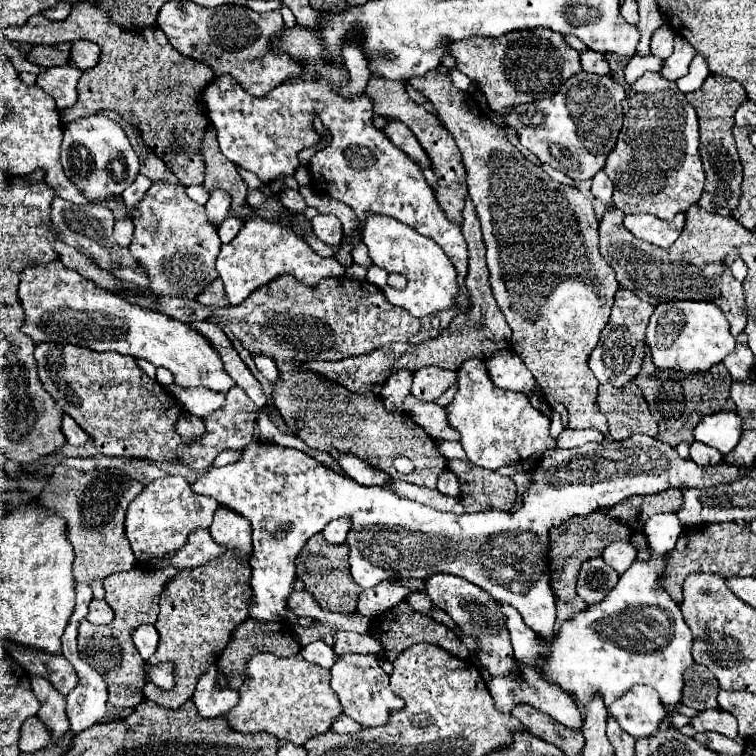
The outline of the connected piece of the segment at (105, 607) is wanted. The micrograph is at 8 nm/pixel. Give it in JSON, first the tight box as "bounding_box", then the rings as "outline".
{"bounding_box":[86,599,114,625],"outline":[[[92,599],[88,605],[88,615],[86,619],[90,623],[98,623],[98,625],[108,625],[114,619],[114,611],[110,609],[110,605],[104,599]]]}

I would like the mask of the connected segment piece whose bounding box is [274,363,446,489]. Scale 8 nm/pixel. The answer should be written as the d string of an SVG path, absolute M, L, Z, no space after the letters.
M278 363L278 369L280 369L280 385L274 391L274 407L280 411L280 415L284 417L284 421L290 427L296 427L296 419L302 421L302 427L296 429L296 437L300 437L308 447L324 451L324 453L330 453L330 449L336 449L344 455L350 453L350 455L370 463L370 467L388 473L394 479L422 485L428 489L436 489L438 475L442 471L446 471L446 459L436 451L434 439L430 435L426 435L426 431L422 427L418 427L410 419L410 415L400 413L400 411L390 413L384 409L384 403L378 395L350 393L348 389L344 389L338 383L332 383L316 373L302 371L300 363Z

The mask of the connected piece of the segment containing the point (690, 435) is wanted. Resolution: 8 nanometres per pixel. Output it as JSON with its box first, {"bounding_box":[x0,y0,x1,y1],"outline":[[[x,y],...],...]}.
{"bounding_box":[634,351,736,447],"outline":[[[650,351],[644,357],[642,369],[634,383],[642,389],[644,399],[650,405],[650,411],[654,419],[658,421],[658,439],[662,443],[668,443],[676,447],[678,443],[694,443],[694,427],[704,415],[726,411],[726,409],[736,409],[734,401],[730,399],[730,383],[732,377],[726,371],[724,363],[714,365],[712,369],[704,373],[682,373],[682,371],[658,371],[650,359]]]}

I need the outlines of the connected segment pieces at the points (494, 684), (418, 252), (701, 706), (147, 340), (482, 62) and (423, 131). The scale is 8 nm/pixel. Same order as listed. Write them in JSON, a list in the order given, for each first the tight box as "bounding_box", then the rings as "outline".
[{"bounding_box":[488,661,582,729],"outline":[[[516,661],[516,669],[518,669],[518,675],[516,677],[494,677],[490,683],[488,683],[488,691],[494,699],[494,705],[498,707],[498,711],[502,713],[510,713],[510,709],[516,705],[516,703],[530,703],[534,705],[536,709],[548,713],[550,717],[554,717],[556,721],[560,721],[562,725],[570,727],[570,729],[580,729],[582,727],[582,717],[580,717],[580,711],[574,703],[574,699],[564,693],[558,685],[552,685],[548,681],[542,679],[542,675],[534,669],[534,667],[528,667],[524,663],[518,663]]]},{"bounding_box":[362,215,460,319],"outline":[[[368,215],[362,241],[366,243],[368,255],[372,257],[374,265],[386,269],[388,273],[400,273],[408,281],[404,291],[388,293],[390,303],[404,307],[418,319],[430,313],[456,307],[456,299],[460,291],[456,283],[456,269],[450,263],[450,259],[446,259],[446,253],[442,251],[442,247],[438,247],[438,243],[426,239],[424,235],[418,235],[408,225],[402,225],[400,221],[382,215]]]},{"bounding_box":[682,663,720,711],"outline":[[[694,663],[684,673],[684,697],[682,697],[682,701],[686,707],[694,707],[698,711],[714,709],[714,707],[718,707],[718,703],[716,703],[718,691],[720,691],[718,681],[714,679],[714,673],[708,667]]]},{"bounding_box":[18,261,234,393],"outline":[[[60,261],[30,265],[20,273],[18,299],[24,309],[22,333],[34,343],[74,343],[92,351],[116,351],[146,359],[154,367],[168,369],[180,387],[208,387],[228,393],[234,379],[224,371],[220,355],[192,327],[168,315],[126,303],[120,295],[100,289],[92,281],[70,271]]]},{"bounding_box":[450,29,582,113],"outline":[[[550,29],[512,31],[502,37],[474,37],[456,41],[450,49],[456,57],[456,69],[476,83],[496,113],[510,111],[520,103],[552,97],[568,77],[582,71],[580,53],[564,43],[560,33]]]},{"bounding_box":[366,77,468,225],"outline":[[[372,77],[368,81],[366,93],[374,99],[374,113],[380,113],[382,117],[396,117],[396,119],[400,119],[416,135],[416,139],[420,141],[420,145],[424,147],[428,157],[432,159],[432,167],[434,167],[434,173],[438,177],[436,198],[446,213],[446,217],[451,222],[460,225],[463,220],[464,197],[468,193],[468,187],[466,187],[466,169],[462,165],[462,155],[458,151],[458,145],[456,145],[454,137],[442,127],[442,123],[438,121],[436,115],[432,115],[422,105],[418,105],[418,103],[414,103],[410,99],[404,83]]]}]

